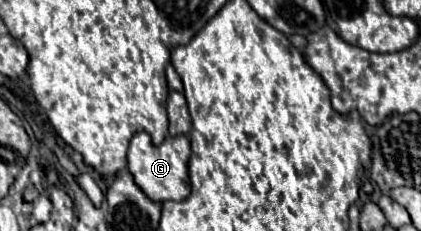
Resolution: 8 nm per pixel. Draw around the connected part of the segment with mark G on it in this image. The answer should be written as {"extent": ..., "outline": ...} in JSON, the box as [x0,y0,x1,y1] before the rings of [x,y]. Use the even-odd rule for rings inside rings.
{"extent":[128,133,190,203],"outline":[[[136,133],[128,147],[128,169],[136,185],[150,197],[154,203],[164,201],[184,201],[190,195],[188,183],[188,157],[190,157],[190,139],[188,135],[166,137],[160,145],[152,145],[148,133]]]}

